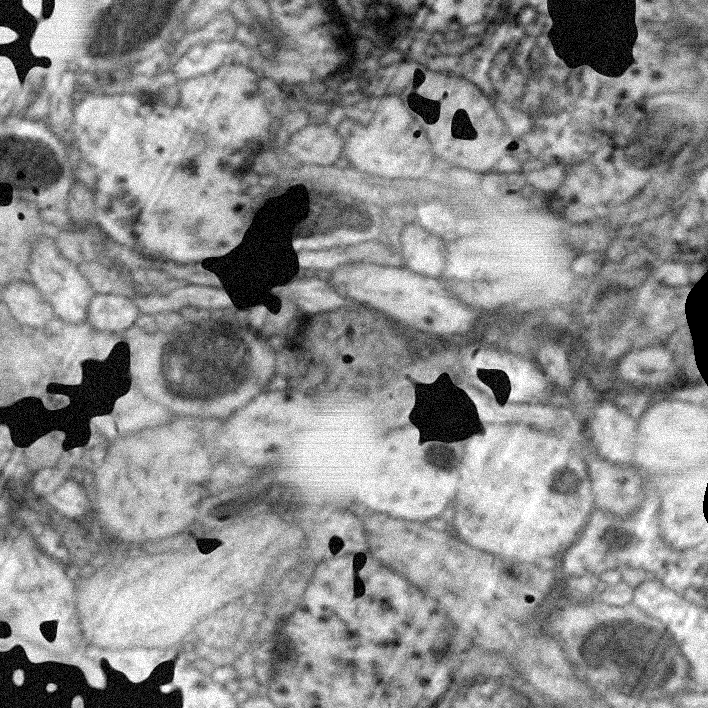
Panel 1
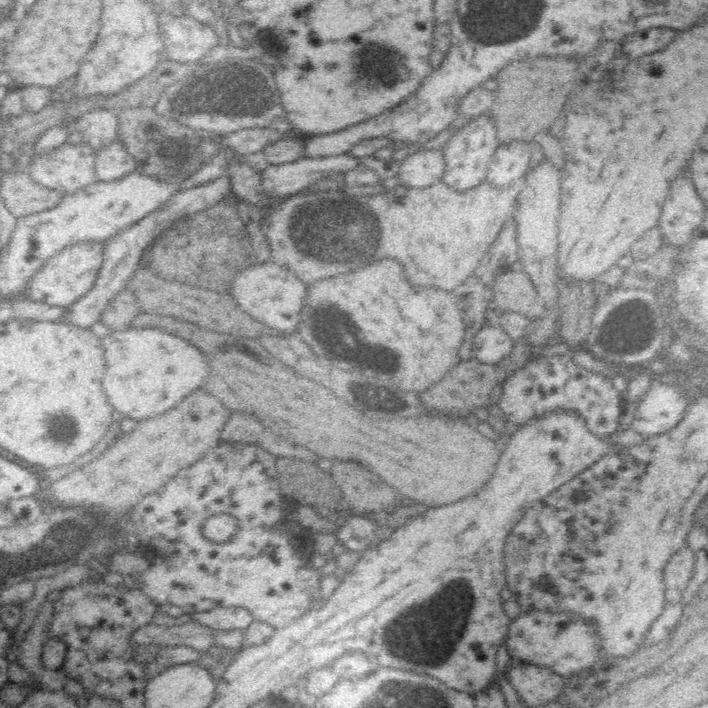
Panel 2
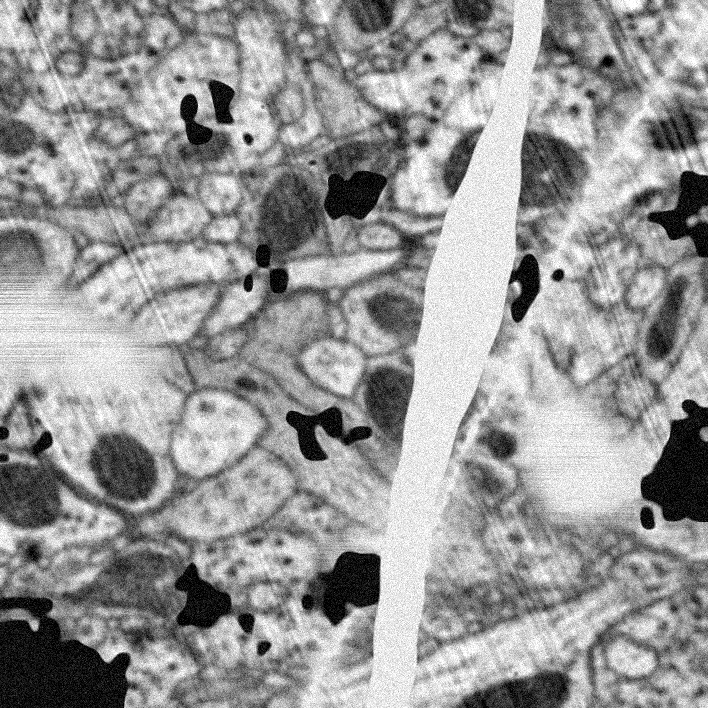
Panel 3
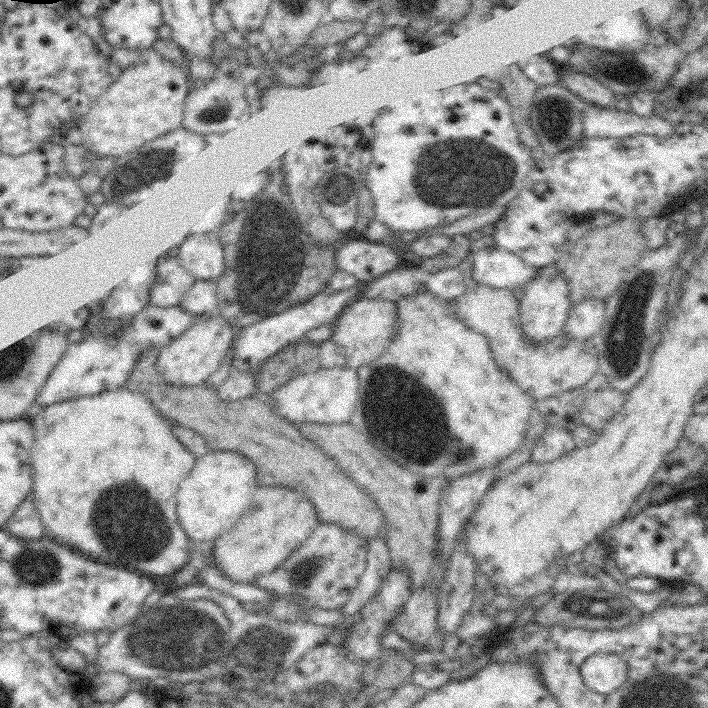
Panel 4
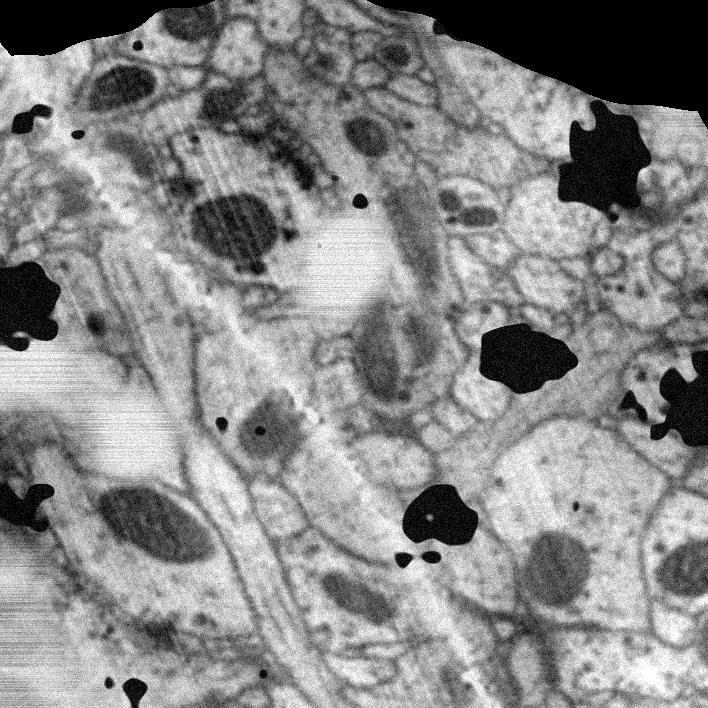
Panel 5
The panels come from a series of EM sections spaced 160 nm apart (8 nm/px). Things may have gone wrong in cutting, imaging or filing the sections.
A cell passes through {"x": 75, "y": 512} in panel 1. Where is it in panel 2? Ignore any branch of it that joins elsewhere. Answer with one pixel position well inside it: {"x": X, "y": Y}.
{"x": 492, "y": 345}

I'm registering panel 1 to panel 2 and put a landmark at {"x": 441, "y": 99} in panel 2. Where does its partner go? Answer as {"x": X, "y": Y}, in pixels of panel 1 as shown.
{"x": 92, "y": 240}

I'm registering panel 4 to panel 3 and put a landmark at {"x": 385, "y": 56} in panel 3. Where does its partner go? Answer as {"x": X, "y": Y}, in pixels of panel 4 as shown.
{"x": 317, "y": 52}

